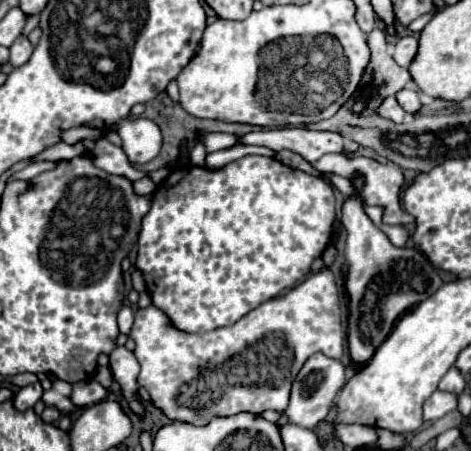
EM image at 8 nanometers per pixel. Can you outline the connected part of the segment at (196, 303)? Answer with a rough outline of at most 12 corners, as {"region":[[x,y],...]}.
{"region":[[273,157],[175,169],[137,267],[177,329],[311,273],[331,185]]}

